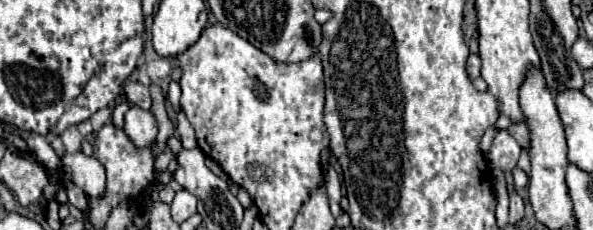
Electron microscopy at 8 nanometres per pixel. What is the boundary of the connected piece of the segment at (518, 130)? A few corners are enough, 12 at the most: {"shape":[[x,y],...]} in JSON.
{"shape":[[525,122],[511,124],[507,132],[529,150],[529,126]]}

